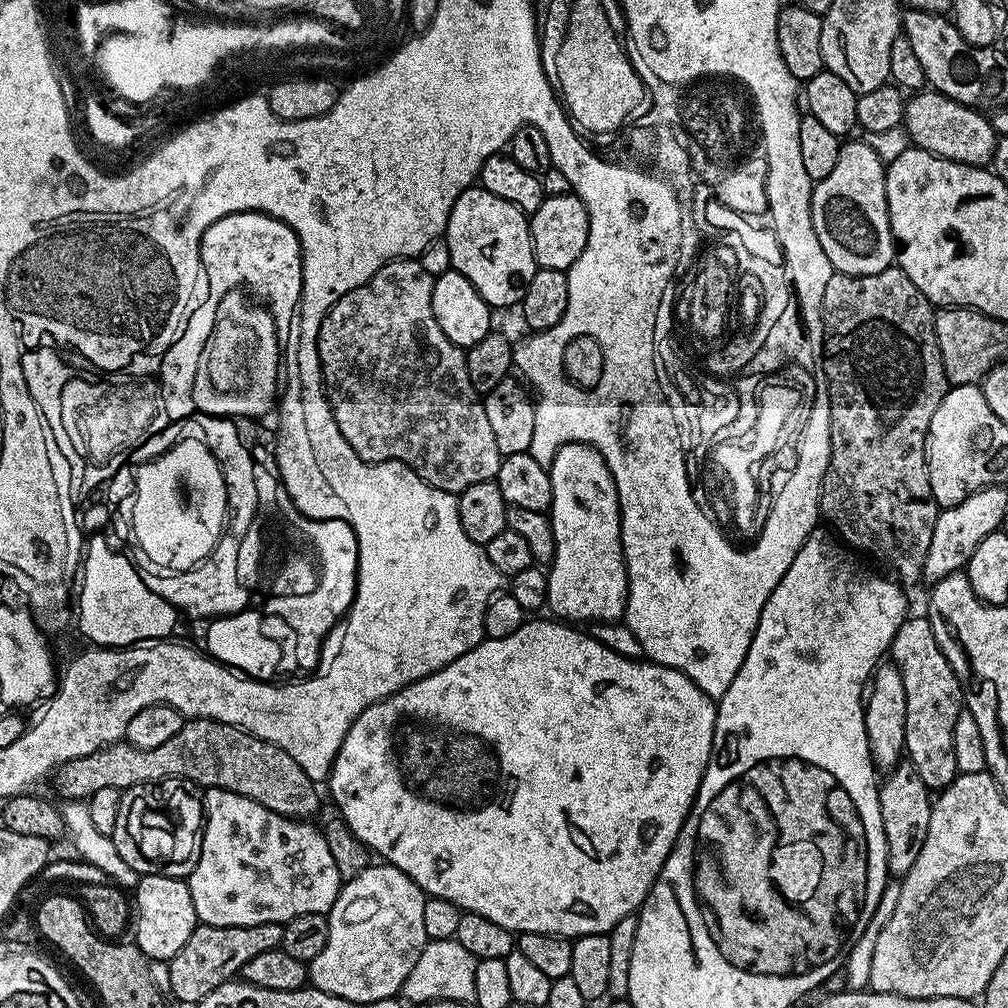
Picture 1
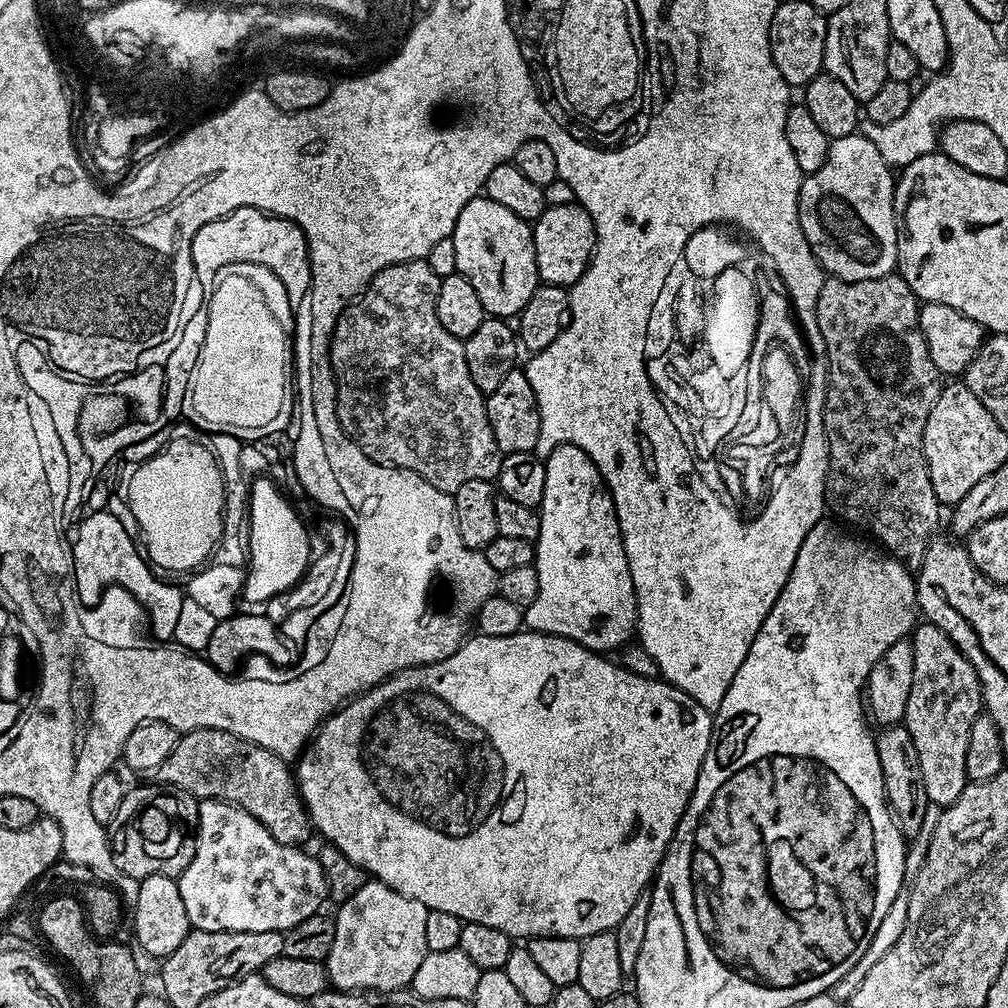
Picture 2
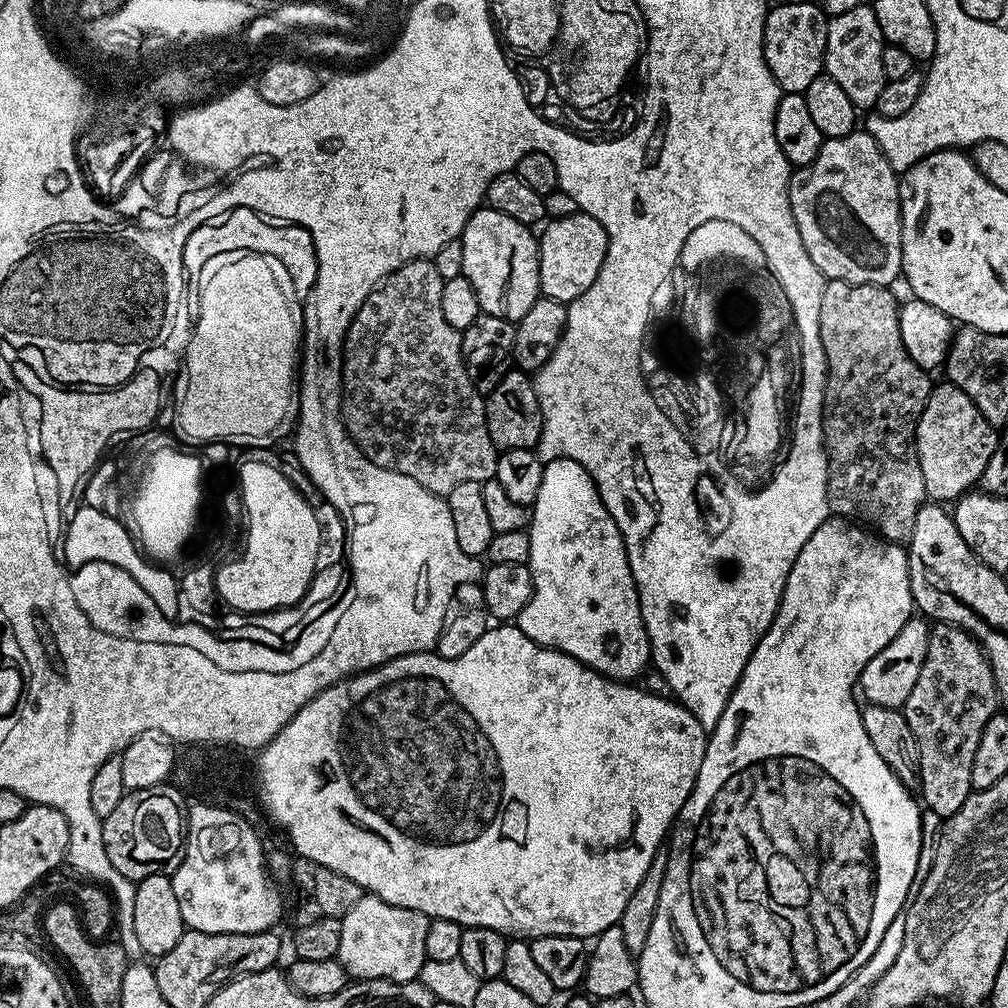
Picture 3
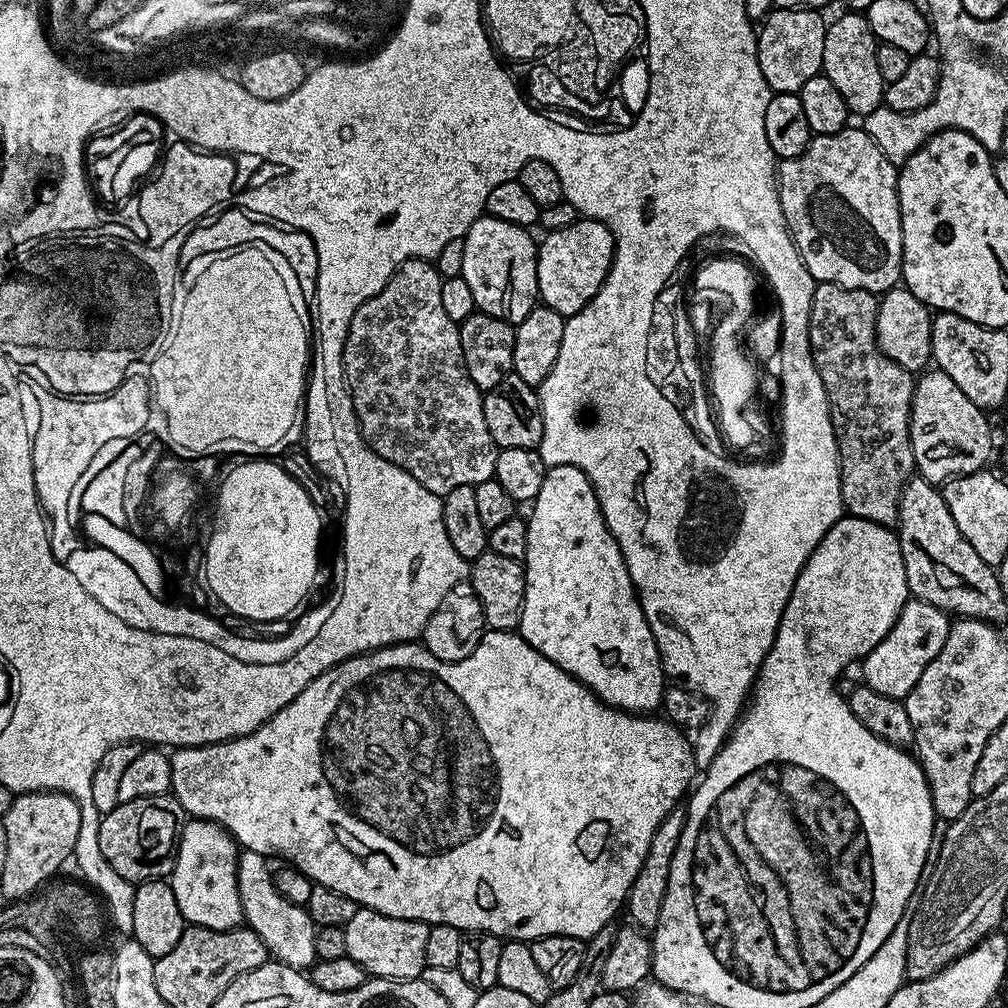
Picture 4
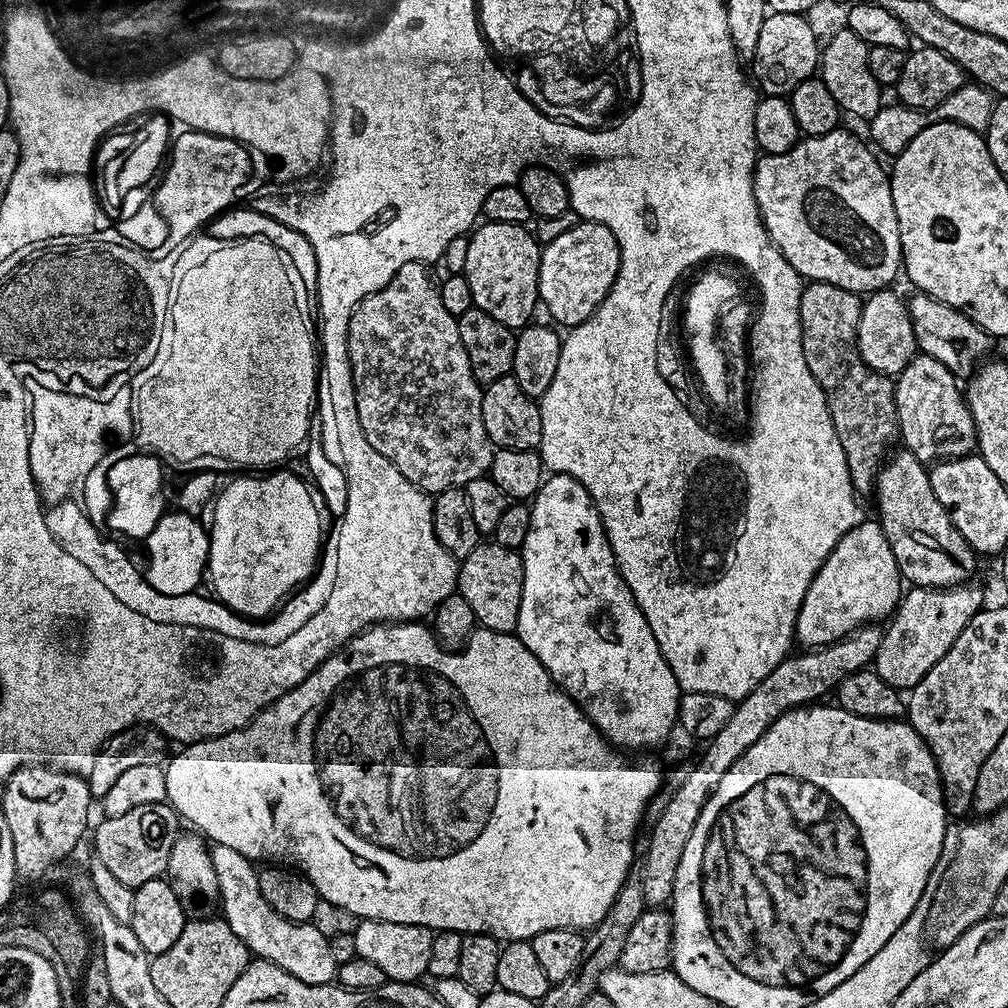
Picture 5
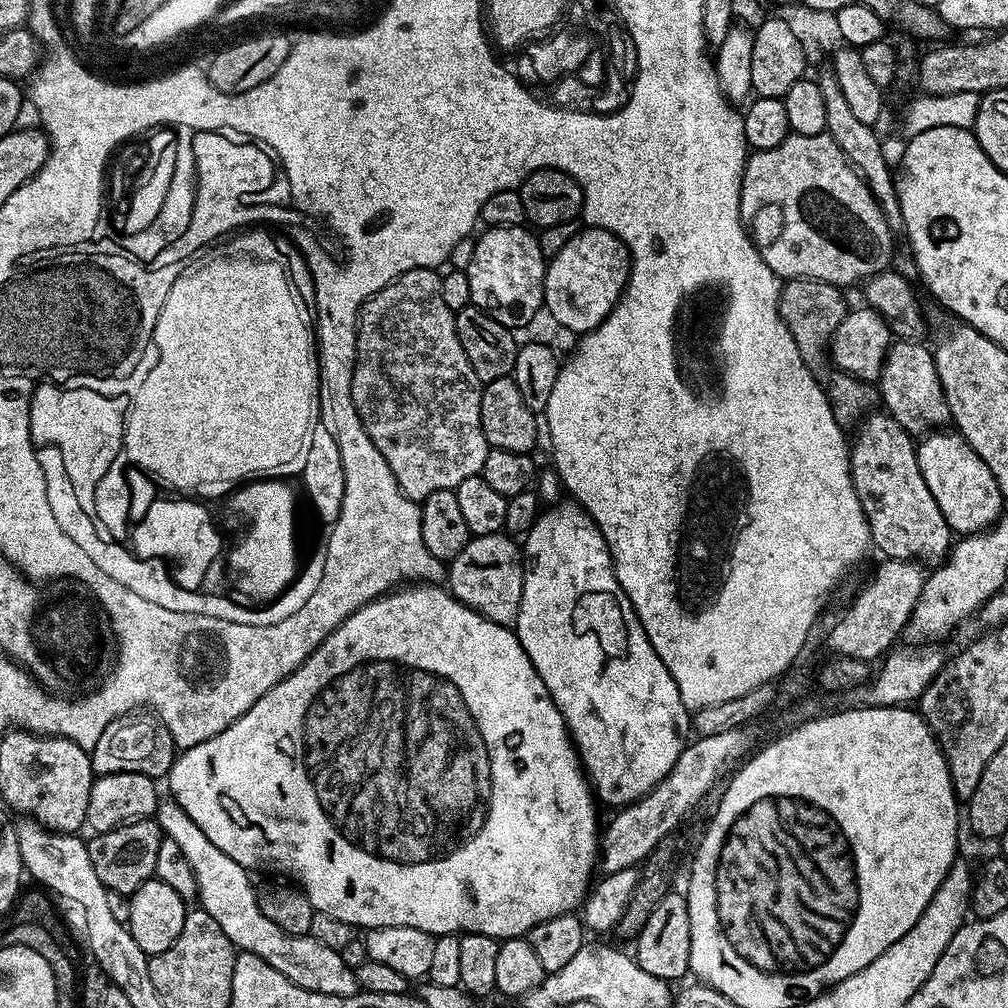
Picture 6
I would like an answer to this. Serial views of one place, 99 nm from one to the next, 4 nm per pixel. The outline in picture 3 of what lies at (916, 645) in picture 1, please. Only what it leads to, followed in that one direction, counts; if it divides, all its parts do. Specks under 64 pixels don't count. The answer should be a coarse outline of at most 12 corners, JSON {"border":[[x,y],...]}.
{"border":[[937,623],[902,709],[925,809],[958,814],[997,710],[965,628]]}

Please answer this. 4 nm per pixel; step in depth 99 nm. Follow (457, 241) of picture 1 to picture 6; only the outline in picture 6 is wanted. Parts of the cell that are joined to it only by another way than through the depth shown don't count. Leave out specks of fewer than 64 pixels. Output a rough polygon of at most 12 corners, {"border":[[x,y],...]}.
{"border":[[527,227],[488,228],[472,304],[513,330],[542,312],[546,257]]}

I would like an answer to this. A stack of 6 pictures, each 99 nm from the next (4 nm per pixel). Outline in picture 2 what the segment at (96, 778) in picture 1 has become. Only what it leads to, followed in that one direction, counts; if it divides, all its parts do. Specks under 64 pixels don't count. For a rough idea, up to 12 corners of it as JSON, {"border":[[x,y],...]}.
{"border":[[195,728],[156,768],[197,801],[258,818],[286,846],[314,836],[289,761]]}

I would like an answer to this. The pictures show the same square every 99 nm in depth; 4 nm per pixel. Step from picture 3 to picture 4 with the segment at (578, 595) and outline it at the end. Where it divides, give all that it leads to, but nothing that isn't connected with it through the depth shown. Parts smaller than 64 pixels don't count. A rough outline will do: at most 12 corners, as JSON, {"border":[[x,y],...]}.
{"border":[[592,478],[531,501],[518,635],[611,708],[666,677]]}

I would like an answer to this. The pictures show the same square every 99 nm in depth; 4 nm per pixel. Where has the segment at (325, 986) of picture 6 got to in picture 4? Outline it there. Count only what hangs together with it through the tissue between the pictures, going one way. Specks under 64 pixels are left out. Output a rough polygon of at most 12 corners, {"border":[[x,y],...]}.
{"border":[[236,861],[244,924],[291,968],[318,959],[318,926],[274,883],[269,861]]}

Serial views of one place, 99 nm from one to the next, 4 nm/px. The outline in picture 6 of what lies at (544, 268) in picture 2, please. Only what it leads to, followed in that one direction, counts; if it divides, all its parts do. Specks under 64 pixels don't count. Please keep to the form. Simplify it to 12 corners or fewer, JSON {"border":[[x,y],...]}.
{"border":[[581,227],[544,270],[543,307],[593,332],[628,285],[628,247]]}

